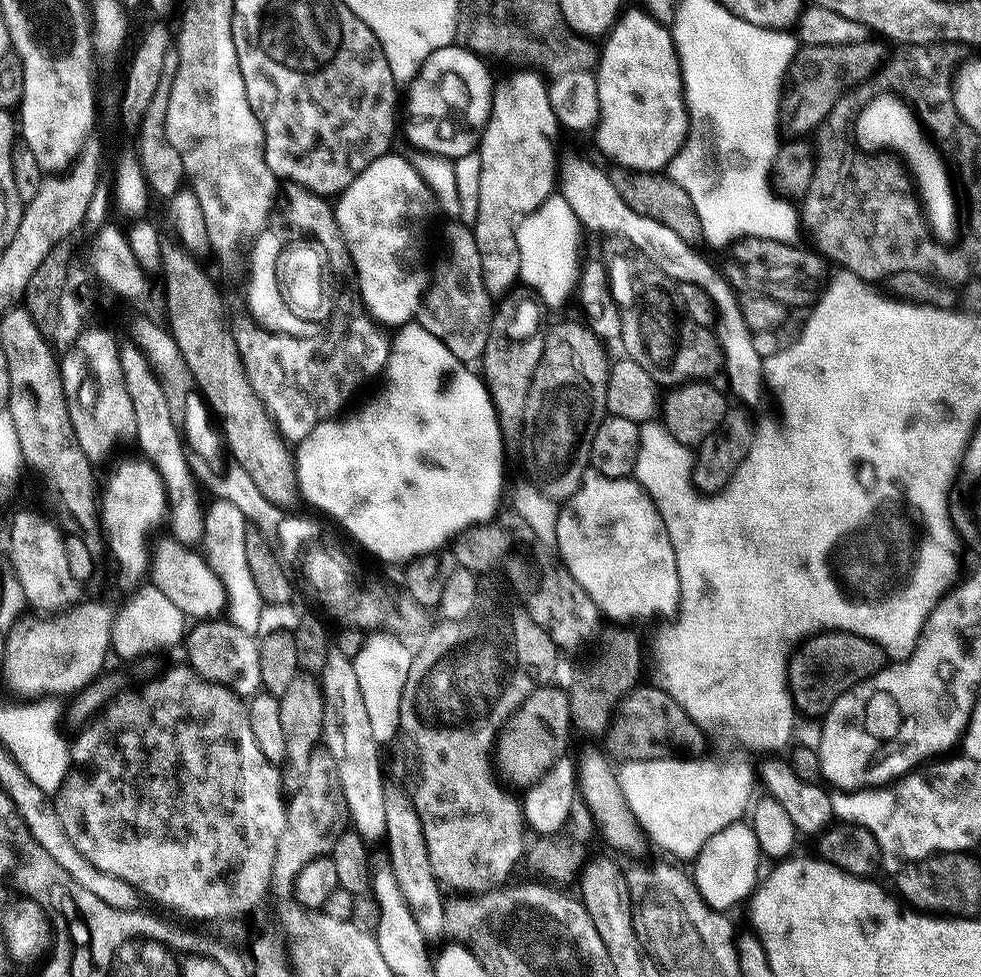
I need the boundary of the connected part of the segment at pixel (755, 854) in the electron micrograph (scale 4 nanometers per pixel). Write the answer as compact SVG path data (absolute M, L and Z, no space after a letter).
M737 822L718 830L714 838L704 841L702 850L694 858L692 877L708 905L717 910L729 910L751 897L761 875L760 862L762 855L751 823Z

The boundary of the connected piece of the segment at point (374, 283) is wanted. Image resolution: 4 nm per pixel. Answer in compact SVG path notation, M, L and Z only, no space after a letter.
M380 156L370 162L370 166L366 166L366 170L362 170L362 174L358 174L358 178L354 178L348 188L339 193L334 211L341 236L349 248L354 279L360 283L359 299L368 315L382 326L403 326L409 323L419 313L430 283L428 256L424 253L424 247L428 244L428 227L431 226L432 219L438 216L438 203L431 183L424 180L422 174L418 174L411 159L406 156Z

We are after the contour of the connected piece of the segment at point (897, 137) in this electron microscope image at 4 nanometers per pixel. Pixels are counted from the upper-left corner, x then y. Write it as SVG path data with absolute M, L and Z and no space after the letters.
M879 93L876 104L872 104L867 110L860 111L854 128L864 136L866 145L877 146L877 141L883 144L896 144L900 148L904 159L915 164L916 172L919 173L920 182L923 185L924 196L927 196L928 208L932 217L932 224L940 236L951 236L952 233L952 204L951 193L954 190L950 184L948 172L938 156L935 148L922 134L921 123L917 115L905 105L907 104L900 96L888 93Z

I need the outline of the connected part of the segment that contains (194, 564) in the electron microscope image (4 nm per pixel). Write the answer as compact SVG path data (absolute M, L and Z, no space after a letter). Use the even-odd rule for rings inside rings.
M165 538L157 548L155 545L151 560L151 583L156 585L158 590L162 590L162 593L166 594L166 597L170 598L175 606L178 606L184 616L196 622L203 622L219 620L225 615L226 601L222 582L218 582L218 574L214 574L214 570L210 570L210 566L199 551L189 551L177 540ZM188 552L192 553L188 556Z

